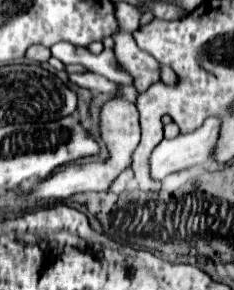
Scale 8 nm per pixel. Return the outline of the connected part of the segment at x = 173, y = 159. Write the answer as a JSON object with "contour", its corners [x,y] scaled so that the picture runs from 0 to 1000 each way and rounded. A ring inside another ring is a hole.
{"contour":[[[889,403],[829,459],[769,459],[744,479],[692,479],[641,541],[641,597],[658,617],[701,617],[726,597],[897,555],[932,493],[932,403]]]}

